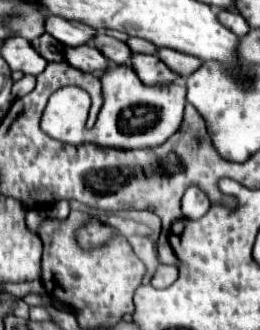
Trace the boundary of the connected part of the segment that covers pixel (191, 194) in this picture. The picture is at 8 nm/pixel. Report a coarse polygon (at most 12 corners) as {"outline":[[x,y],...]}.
{"outline":[[189,187],[181,199],[187,219],[209,211],[209,197],[199,187]]}

